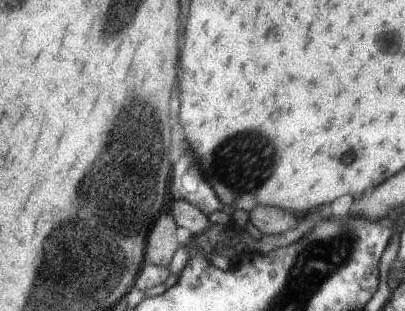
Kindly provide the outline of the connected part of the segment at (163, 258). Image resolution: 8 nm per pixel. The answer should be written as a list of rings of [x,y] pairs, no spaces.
[[[164,213],[154,230],[150,231],[149,239],[146,239],[146,263],[167,267],[173,259],[176,251],[181,247],[176,237],[178,228],[174,217]]]

